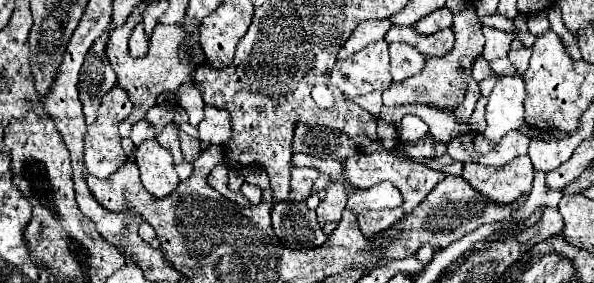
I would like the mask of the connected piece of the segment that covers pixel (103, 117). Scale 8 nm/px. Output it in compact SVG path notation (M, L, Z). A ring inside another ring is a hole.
M114 87L106 97L102 97L102 105L98 109L96 121L88 125L88 133L84 135L84 165L86 165L86 171L96 175L98 179L110 179L126 163L126 153L120 147L118 125L126 117L130 117L130 113L132 113L132 101L124 93L124 89Z

